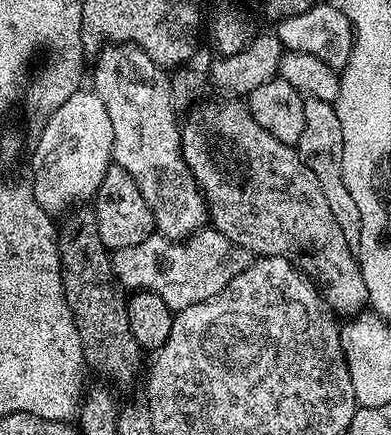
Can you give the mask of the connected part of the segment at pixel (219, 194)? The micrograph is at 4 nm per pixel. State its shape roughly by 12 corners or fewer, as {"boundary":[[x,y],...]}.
{"boundary":[[200,101],[183,159],[210,225],[284,258],[336,315],[359,259],[295,146]]}

